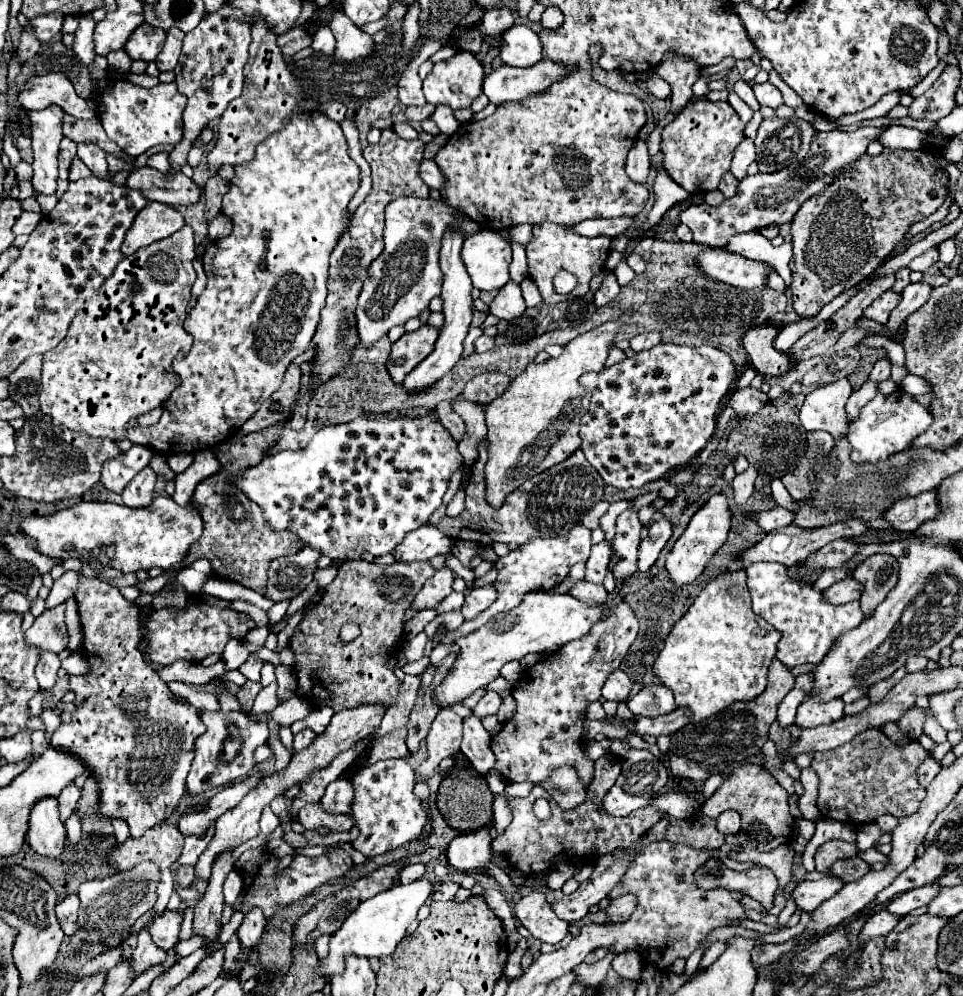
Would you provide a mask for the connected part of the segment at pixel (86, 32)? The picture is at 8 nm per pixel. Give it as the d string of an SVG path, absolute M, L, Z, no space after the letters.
M89 14L81 16L81 24L75 32L75 44L73 44L73 52L79 56L79 60L87 66L87 70L93 70L93 62L95 62L95 42L93 42L93 34L95 34L95 22Z

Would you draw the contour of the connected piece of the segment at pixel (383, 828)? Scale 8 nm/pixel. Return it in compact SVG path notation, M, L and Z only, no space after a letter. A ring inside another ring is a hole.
M405 758L381 760L373 766L361 768L353 776L355 800L351 806L351 816L355 818L355 826L361 830L361 834L353 840L353 846L359 852L363 852L369 858L379 856L387 850L417 840L423 834L427 826L427 814L421 802L417 802L413 786L415 786L415 772Z

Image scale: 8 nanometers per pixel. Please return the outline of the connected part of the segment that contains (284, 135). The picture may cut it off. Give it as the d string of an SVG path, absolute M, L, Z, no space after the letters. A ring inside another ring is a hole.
M317 110L295 114L283 130L271 134L269 138L265 138L265 142L261 142L257 146L255 158L251 162L235 166L235 178L229 182L229 192L223 198L223 214L231 218L233 232L227 238L215 240L205 248L203 268L205 268L205 274L207 274L207 288L197 298L197 306L191 310L191 314L185 320L185 328L187 328L187 332L193 334L195 342L193 342L191 352L185 358L175 358L173 360L173 370L181 376L181 386L163 404L163 416L155 426L129 428L129 440L133 444L149 446L151 450L161 452L161 454L179 454L179 452L191 452L193 454L193 452L197 452L197 448L213 448L219 442L225 442L227 438L231 438L235 432L239 432L239 426L243 426L259 410L261 402L265 398L269 398L281 386L283 374L285 374L287 366L291 364L291 360L295 356L303 354L305 350L309 350L311 338L313 338L315 328L319 324L319 314L323 310L323 302L327 298L329 256L331 256L339 236L345 230L349 230L351 216L349 216L347 208L349 208L351 198L359 190L359 184L361 184L361 172L359 172L359 166L347 154L347 142L345 142L345 136L341 132L341 126L335 120L327 118L323 112L317 112Z

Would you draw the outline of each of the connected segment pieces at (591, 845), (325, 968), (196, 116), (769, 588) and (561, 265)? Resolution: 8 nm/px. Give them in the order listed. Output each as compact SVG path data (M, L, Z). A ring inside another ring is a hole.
M611 754L601 756L595 762L595 778L587 788L587 798L585 798L583 806L575 806L575 810L559 810L559 808L551 806L553 816L545 822L537 820L533 814L533 802L537 798L551 796L543 786L535 786L531 790L531 794L525 798L515 798L515 802L511 802L513 820L505 828L503 834L493 838L493 850L499 854L505 854L513 868L517 868L525 874L531 874L531 872L547 870L551 866L551 862L559 860L559 858L573 862L573 860L577 860L575 856L585 856L593 850L599 850L599 854L611 854L617 848L629 848L629 846L639 844L641 836L655 822L659 822L661 814L651 805L635 810L625 818L615 818L611 814L605 814L603 810L599 810L599 804L601 804L605 792L615 784L619 774L621 774L621 760L613 758Z
M421 878L421 880L415 880L407 886L397 884L391 890L361 902L361 906L349 918L345 918L345 922L337 930L337 934L331 936L329 956L319 960L317 972L325 978L331 978L335 974L343 974L347 952L355 954L355 956L365 956L365 958L389 956L397 948L397 944L405 938L407 926L417 920L417 912L425 904L429 892L431 892L431 882L427 878Z
M223 2L223 6L215 14L205 14L203 22L189 34L185 34L183 52L179 56L179 64L175 66L177 88L187 96L187 108L183 112L185 134L183 140L169 154L171 174L181 172L187 164L187 154L199 138L201 130L209 126L211 120L219 118L227 104L237 98L243 90L243 66L247 64L247 48L251 44L251 24L245 22L243 14L231 6L231 2Z
M757 562L755 566L745 568L745 572L747 588L753 600L753 612L781 632L781 640L777 644L777 658L783 664L799 666L805 662L821 662L831 652L835 638L851 630L851 604L827 604L821 592L813 590L811 582L793 578L787 566L775 562Z
M543 222L533 226L533 240L527 244L527 264L529 264L529 278L537 284L543 302L555 304L565 298L577 298L585 296L589 292L589 282L593 276L601 274L605 268L605 260L611 250L611 238L597 236L597 238L583 238L579 234L573 234L565 230L565 226ZM561 272L571 272L577 276L577 286L569 294L557 294L553 288L553 278Z

